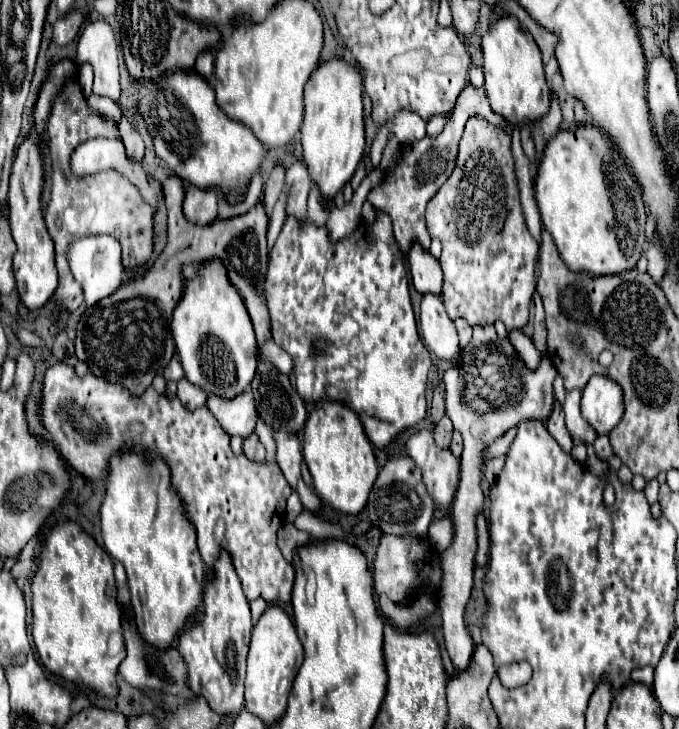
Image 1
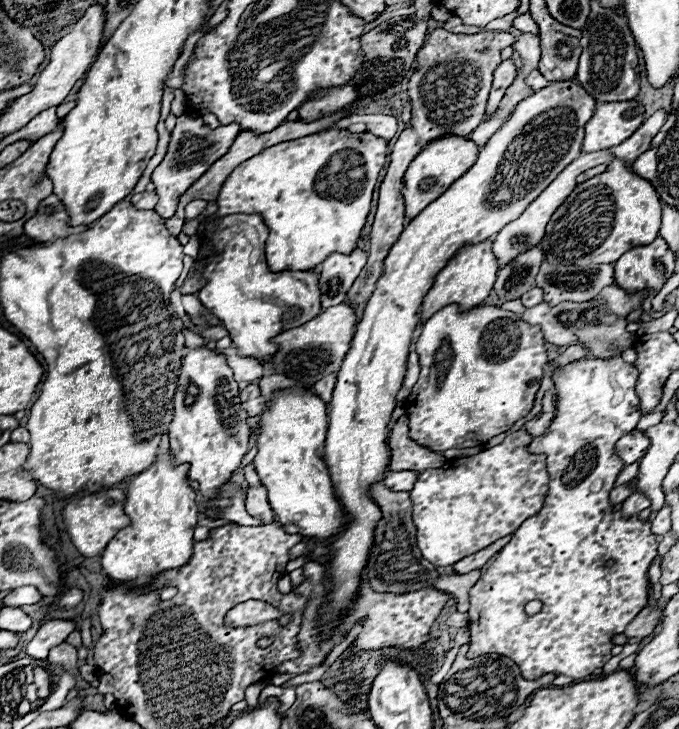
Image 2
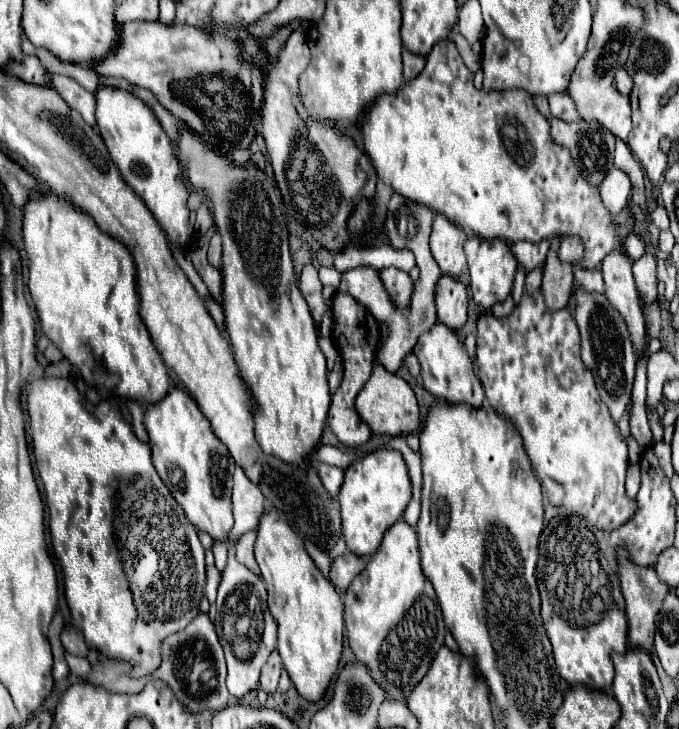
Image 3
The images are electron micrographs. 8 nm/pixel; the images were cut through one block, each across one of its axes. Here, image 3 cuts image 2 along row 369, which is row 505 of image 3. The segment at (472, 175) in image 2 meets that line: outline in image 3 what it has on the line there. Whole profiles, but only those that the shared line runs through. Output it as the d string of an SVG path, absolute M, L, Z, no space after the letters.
M376 450L362 458L360 464L346 468L340 490L342 532L350 552L358 556L374 556L382 544L384 532L402 516L412 498L412 486L406 462L398 450Z

